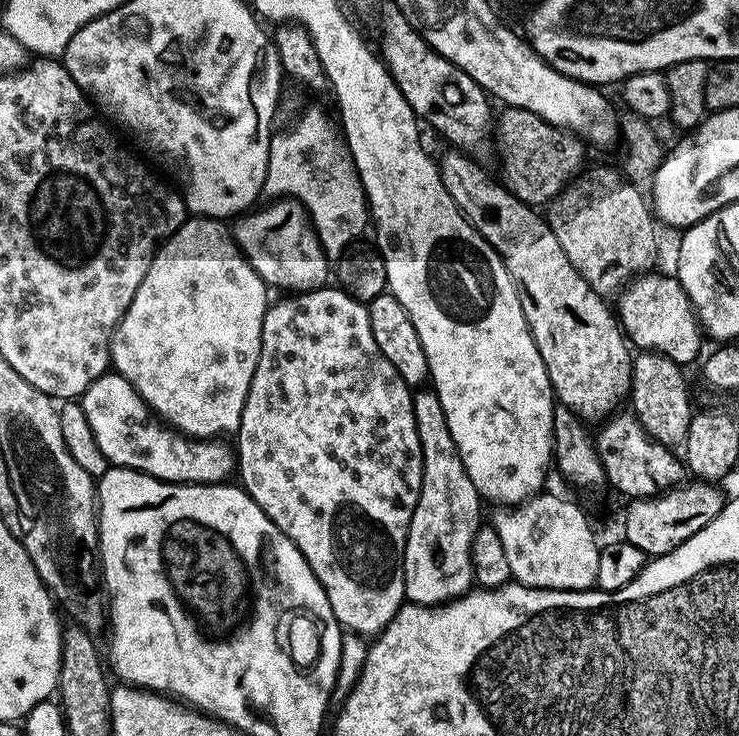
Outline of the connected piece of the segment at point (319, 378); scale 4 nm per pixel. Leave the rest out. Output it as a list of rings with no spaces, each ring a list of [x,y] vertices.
[[[325,286],[313,292],[288,294],[283,297],[285,300],[280,300],[277,304],[276,301],[269,303],[262,322],[262,346],[258,366],[250,382],[234,448],[238,453],[238,477],[240,476],[241,480],[239,483],[244,491],[249,492],[254,498],[254,502],[258,502],[260,509],[296,543],[298,550],[311,566],[313,574],[318,578],[322,590],[326,590],[330,610],[334,610],[334,618],[339,622],[341,629],[361,638],[372,638],[395,618],[396,611],[406,600],[404,547],[410,518],[420,497],[422,450],[418,442],[418,430],[412,409],[413,389],[406,382],[402,382],[398,370],[394,370],[394,366],[386,362],[386,354],[378,350],[378,342],[374,342],[374,334],[370,334],[367,303],[361,303],[348,295],[340,286],[332,287]]]

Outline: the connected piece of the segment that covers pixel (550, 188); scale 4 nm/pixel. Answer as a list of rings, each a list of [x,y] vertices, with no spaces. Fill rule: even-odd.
[[[505,107],[503,111],[501,116],[499,113],[498,123],[494,128],[494,144],[498,149],[498,156],[500,152],[500,172],[504,175],[502,183],[522,204],[547,205],[581,175],[585,167],[585,141],[562,128],[547,124],[542,118],[538,118],[538,114],[525,108]]]

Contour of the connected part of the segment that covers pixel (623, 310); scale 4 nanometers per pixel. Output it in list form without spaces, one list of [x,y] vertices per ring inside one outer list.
[[[652,275],[637,276],[635,280],[629,280],[624,285],[615,301],[617,304],[614,304],[618,323],[625,337],[635,347],[637,344],[637,349],[663,352],[664,356],[674,363],[688,366],[700,352],[700,336],[702,337],[700,321],[696,319],[690,298],[675,275]]]

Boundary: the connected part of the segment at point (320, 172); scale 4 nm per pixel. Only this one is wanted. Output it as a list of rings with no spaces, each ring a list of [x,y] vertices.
[[[308,108],[300,116],[300,121],[293,126],[289,132],[273,135],[272,142],[268,146],[268,169],[266,170],[266,178],[264,179],[264,192],[272,198],[291,198],[303,204],[304,211],[308,213],[310,217],[310,223],[314,231],[316,231],[316,237],[320,240],[320,246],[324,249],[324,255],[328,257],[329,261],[336,262],[341,259],[349,251],[348,243],[359,234],[364,228],[364,223],[369,223],[370,212],[366,207],[366,197],[364,194],[364,187],[360,185],[360,176],[356,172],[356,165],[353,164],[351,155],[342,143],[341,137],[338,135],[337,125],[323,112],[320,108]]]

